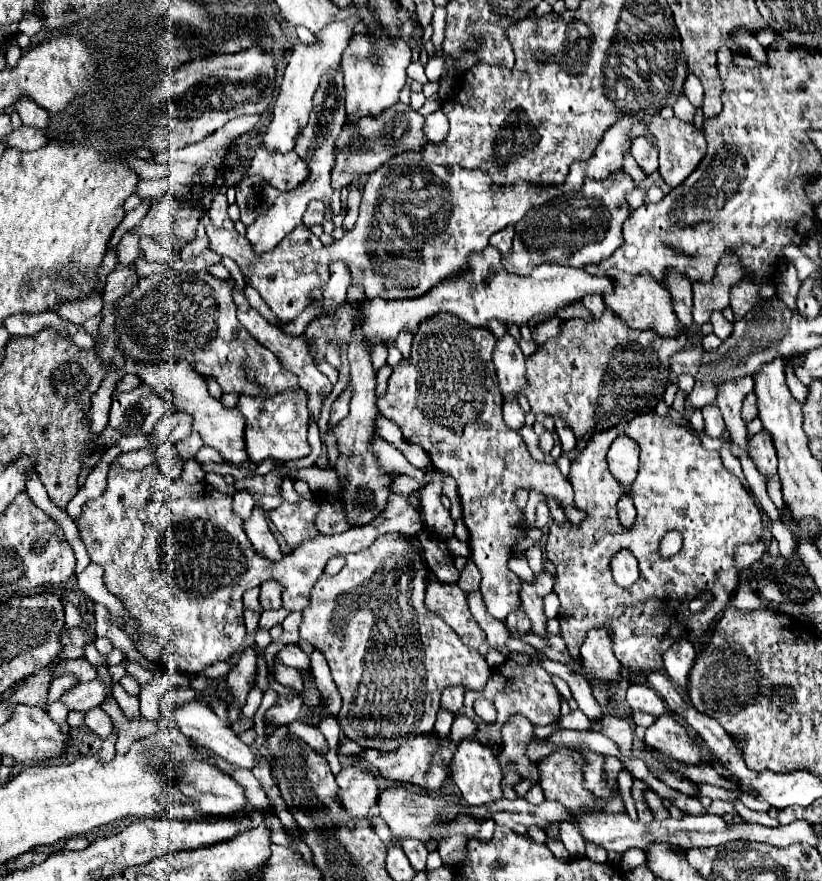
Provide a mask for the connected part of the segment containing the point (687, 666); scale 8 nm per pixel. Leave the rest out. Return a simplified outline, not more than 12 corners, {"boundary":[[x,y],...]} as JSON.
{"boundary":[[678,641],[664,653],[668,677],[688,691],[694,645]]}

